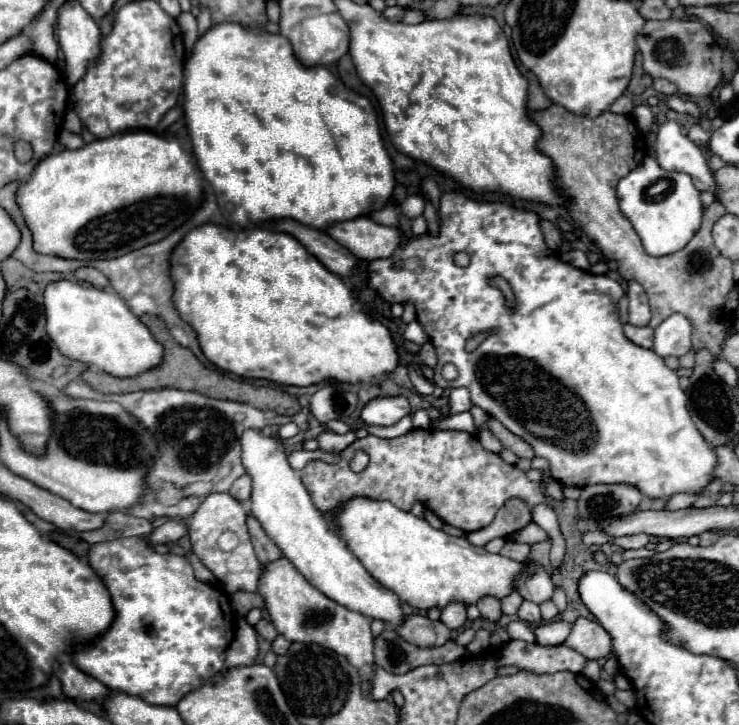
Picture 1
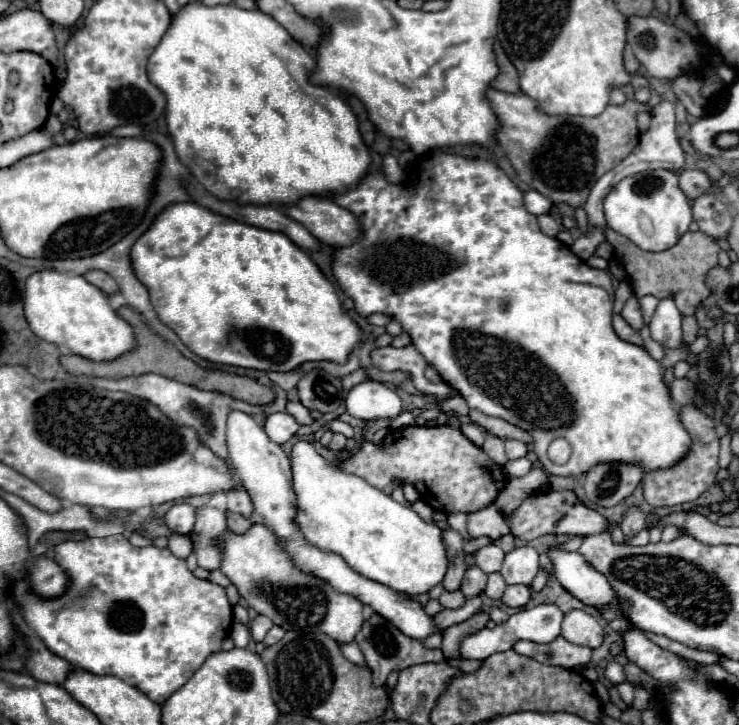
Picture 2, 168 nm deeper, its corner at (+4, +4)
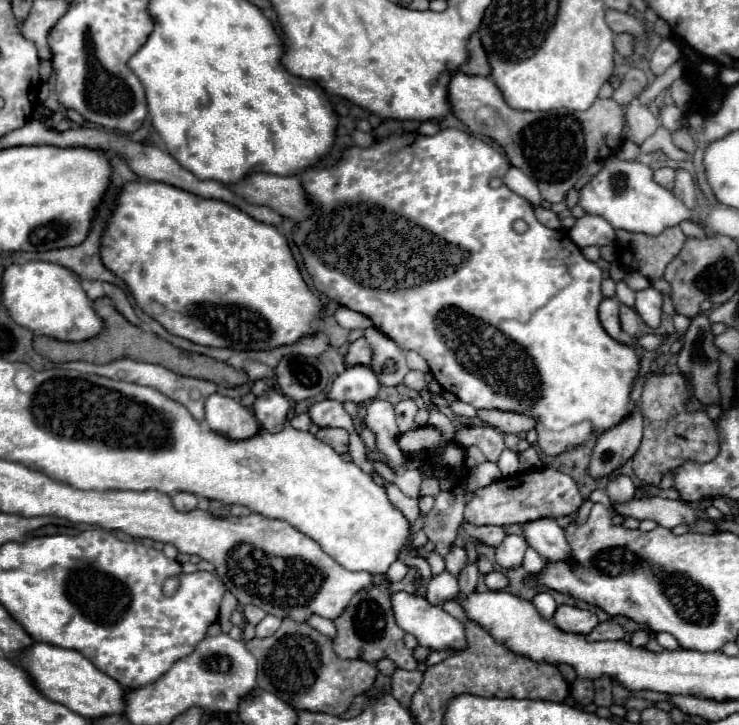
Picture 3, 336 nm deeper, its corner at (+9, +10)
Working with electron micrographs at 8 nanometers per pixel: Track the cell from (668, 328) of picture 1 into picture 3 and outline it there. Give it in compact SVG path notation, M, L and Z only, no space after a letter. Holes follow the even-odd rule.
M652 286L636 292L636 312L650 328L658 328L662 324L662 294Z

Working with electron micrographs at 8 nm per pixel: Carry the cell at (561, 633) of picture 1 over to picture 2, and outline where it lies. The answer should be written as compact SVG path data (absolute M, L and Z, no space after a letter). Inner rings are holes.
M537 604L533 608L523 608L521 612L513 614L507 622L497 624L495 628L483 628L483 630L463 638L459 644L459 658L485 660L485 656L491 656L493 652L505 652L505 650L513 648L513 644L517 640L553 642L561 634L561 622L563 622L563 612L557 604Z

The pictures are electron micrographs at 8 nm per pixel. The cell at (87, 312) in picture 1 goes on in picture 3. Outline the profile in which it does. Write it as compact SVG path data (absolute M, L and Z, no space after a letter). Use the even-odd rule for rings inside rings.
M26 262L8 266L4 270L2 298L12 320L34 334L62 342L84 342L104 332L104 320L92 308L92 300L82 288L82 280L60 264Z

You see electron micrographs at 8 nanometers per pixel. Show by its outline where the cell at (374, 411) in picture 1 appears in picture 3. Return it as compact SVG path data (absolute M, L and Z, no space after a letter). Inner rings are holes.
M350 366L332 384L328 398L338 402L364 404L378 396L380 382L370 366Z

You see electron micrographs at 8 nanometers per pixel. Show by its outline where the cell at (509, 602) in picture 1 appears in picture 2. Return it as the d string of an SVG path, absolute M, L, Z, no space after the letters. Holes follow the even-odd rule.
M493 572L493 574L487 576L487 588L485 588L485 594L487 594L489 598L499 600L499 598L503 596L505 588L507 588L507 584L505 584L505 580L503 580L503 576L501 576L499 572Z

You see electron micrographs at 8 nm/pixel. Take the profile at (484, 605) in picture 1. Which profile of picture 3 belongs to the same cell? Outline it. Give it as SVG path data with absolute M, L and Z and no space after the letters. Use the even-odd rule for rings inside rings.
M452 546L452 550L450 550L450 554L444 558L444 562L446 562L446 570L450 572L450 574L460 574L460 570L468 564L468 552L464 550L464 548L458 548L458 546Z

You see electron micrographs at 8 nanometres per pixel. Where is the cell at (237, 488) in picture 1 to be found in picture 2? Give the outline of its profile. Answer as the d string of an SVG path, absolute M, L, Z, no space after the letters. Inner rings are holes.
M237 488L237 490L227 492L227 510L241 514L245 518L253 516L253 504L251 504L251 498L245 492L245 488Z

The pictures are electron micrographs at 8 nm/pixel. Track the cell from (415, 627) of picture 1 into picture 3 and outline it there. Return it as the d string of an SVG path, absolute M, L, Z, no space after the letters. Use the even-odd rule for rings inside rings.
M470 542L466 546L468 550L468 556L470 556L470 564L460 572L458 576L458 584L460 584L460 598L466 598L468 594L476 592L476 584L478 584L478 568L476 568L476 546Z

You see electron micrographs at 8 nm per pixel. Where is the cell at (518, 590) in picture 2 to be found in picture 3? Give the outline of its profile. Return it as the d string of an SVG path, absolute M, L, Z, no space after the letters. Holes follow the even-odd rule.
M492 572L492 574L486 574L484 578L490 590L504 590L508 586L508 578L502 572Z

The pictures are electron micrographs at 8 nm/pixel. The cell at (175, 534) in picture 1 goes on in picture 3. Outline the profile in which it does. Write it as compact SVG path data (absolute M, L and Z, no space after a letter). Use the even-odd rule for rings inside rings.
M178 492L172 496L172 504L176 506L176 510L196 510L198 496L188 494L188 492Z

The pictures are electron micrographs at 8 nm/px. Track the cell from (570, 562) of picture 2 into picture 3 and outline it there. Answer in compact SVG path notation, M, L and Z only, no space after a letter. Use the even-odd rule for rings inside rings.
M550 518L528 522L522 526L526 542L546 560L546 562L568 562L572 558L572 548L566 542L564 530Z

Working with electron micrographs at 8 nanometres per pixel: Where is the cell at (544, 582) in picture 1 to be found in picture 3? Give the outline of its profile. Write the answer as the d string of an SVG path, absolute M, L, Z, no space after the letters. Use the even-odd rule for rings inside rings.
M506 536L504 542L496 548L496 562L502 570L520 568L528 544L522 536Z

